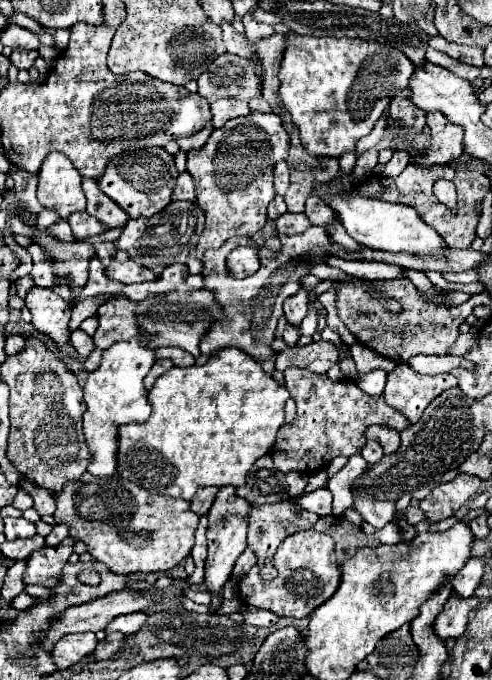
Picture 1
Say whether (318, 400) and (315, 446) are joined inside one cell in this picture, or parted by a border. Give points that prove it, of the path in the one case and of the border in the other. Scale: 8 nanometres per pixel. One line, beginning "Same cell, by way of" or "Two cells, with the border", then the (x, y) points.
Same cell, by way of (308, 422)

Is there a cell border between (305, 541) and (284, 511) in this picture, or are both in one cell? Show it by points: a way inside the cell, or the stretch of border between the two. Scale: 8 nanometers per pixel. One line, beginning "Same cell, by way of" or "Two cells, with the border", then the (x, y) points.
Two cells, with the border (256, 565), (262, 579), (272, 580), (276, 578), (278, 569), (275, 568), (274, 557), (278, 547), (290, 535), (314, 529)

